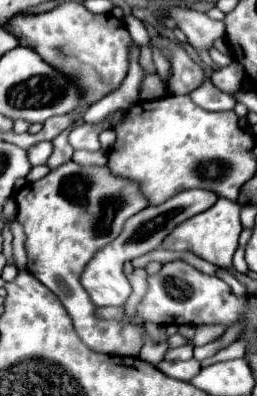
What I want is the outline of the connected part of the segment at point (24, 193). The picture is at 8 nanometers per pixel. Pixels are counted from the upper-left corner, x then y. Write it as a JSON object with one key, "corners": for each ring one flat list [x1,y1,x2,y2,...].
{"corners":[[68,162,46,174,42,180,26,184,16,194,16,204,18,222,26,232,26,268,58,296,70,314,80,340,102,354,138,356,144,344,139,328,124,320,96,318,94,302,80,286,80,274,84,272,84,266,94,258,94,254,110,244,118,232,122,232,124,222,130,216,148,206,144,196,138,192,138,184,112,176,106,166,82,168,74,162]]}

